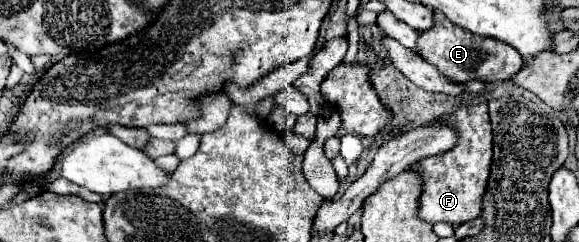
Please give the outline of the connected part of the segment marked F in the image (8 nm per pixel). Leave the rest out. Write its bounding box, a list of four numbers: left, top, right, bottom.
[412,102,492,226]

